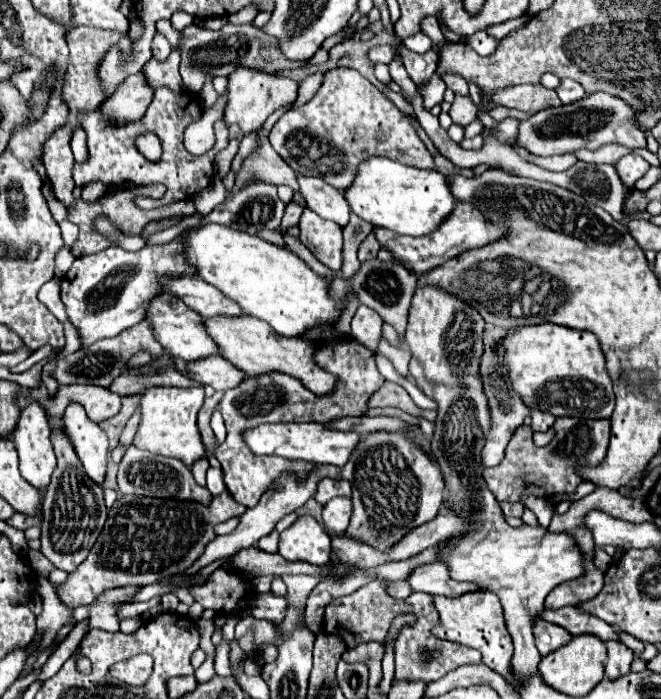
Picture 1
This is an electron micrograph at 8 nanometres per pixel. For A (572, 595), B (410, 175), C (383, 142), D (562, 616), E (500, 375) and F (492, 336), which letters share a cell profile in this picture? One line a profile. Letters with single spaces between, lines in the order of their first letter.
A
B
C
D
E F

